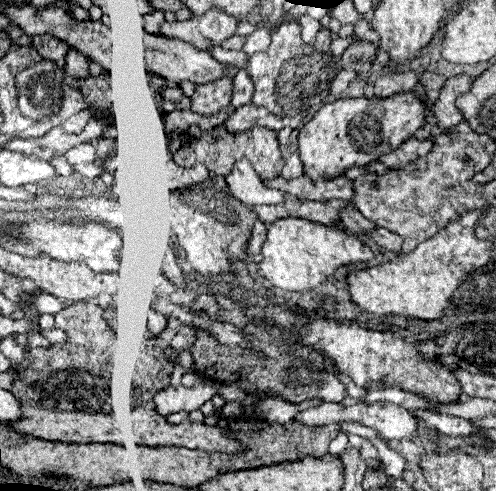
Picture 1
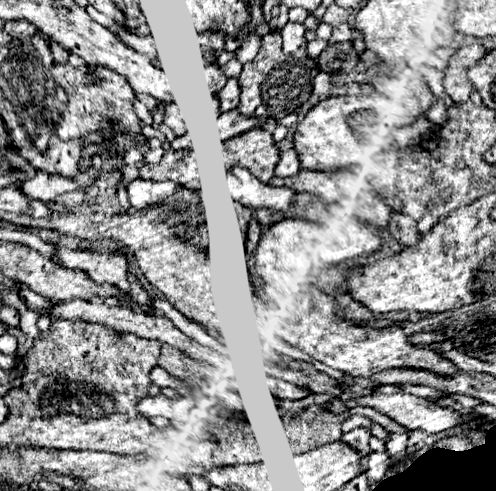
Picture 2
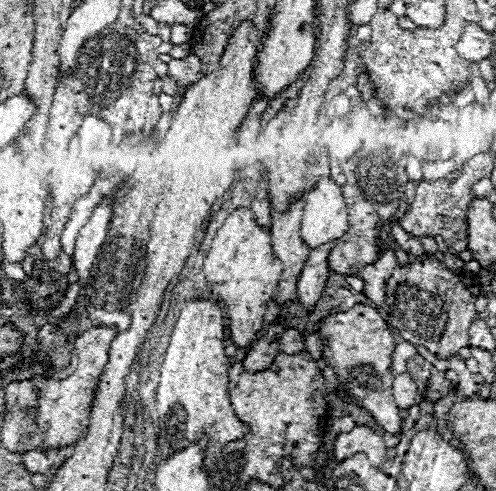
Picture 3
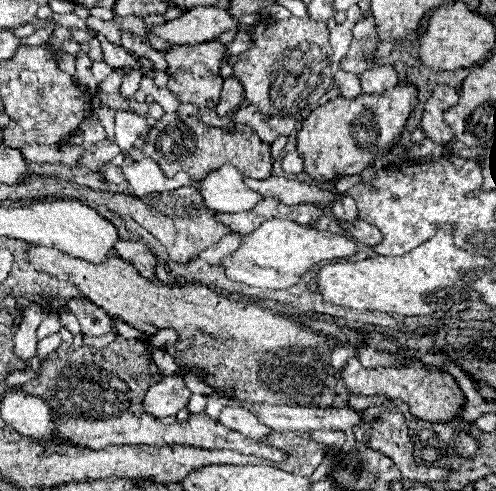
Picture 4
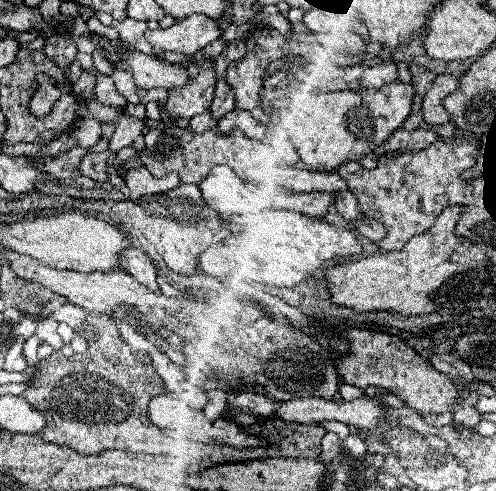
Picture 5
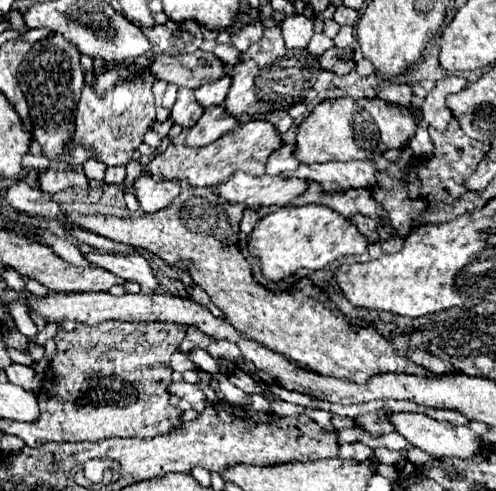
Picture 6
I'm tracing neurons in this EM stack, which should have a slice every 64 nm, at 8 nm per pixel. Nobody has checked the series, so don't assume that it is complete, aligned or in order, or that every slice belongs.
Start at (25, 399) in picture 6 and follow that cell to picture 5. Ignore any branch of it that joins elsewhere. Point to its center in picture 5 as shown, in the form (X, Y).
(13, 413)

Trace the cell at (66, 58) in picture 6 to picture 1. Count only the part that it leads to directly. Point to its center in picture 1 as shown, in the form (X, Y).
(42, 87)

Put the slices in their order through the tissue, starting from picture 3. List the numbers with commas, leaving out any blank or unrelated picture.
3, 4, 5, 1, 2, 6

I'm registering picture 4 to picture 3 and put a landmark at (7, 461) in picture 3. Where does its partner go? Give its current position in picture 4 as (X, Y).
(495, 450)

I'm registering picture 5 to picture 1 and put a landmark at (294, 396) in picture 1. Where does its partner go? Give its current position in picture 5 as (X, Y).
(286, 390)

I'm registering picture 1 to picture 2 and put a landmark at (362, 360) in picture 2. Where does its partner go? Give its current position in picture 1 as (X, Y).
(365, 361)

